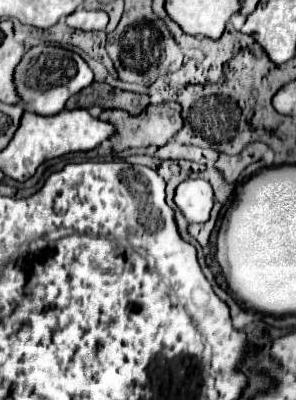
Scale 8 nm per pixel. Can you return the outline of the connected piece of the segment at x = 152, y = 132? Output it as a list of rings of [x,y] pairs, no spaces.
[[[164,102],[164,104],[156,104],[156,106],[150,104],[138,116],[130,116],[122,110],[102,110],[102,114],[98,118],[114,124],[114,128],[116,128],[116,132],[110,136],[112,150],[124,150],[124,148],[136,148],[136,146],[164,146],[182,128],[178,102]]]

